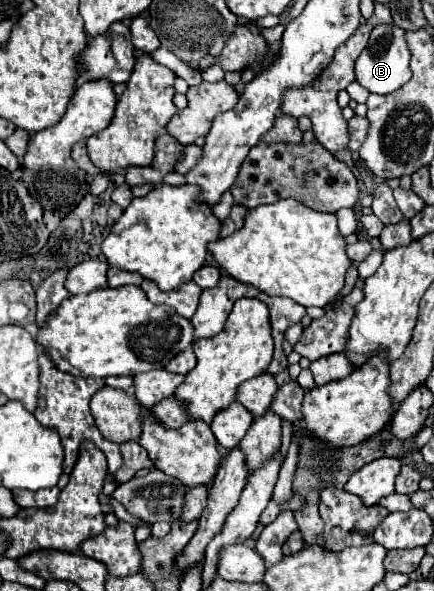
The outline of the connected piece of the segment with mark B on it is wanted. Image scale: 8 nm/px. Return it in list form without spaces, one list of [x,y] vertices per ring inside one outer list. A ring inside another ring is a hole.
[[[385,23],[385,25],[373,27],[369,43],[355,63],[355,75],[357,75],[357,81],[363,87],[367,87],[371,93],[387,95],[387,93],[393,93],[395,89],[403,87],[407,83],[407,79],[411,79],[409,61],[411,61],[411,51],[407,47],[405,31],[401,27],[395,27],[393,23]]]

